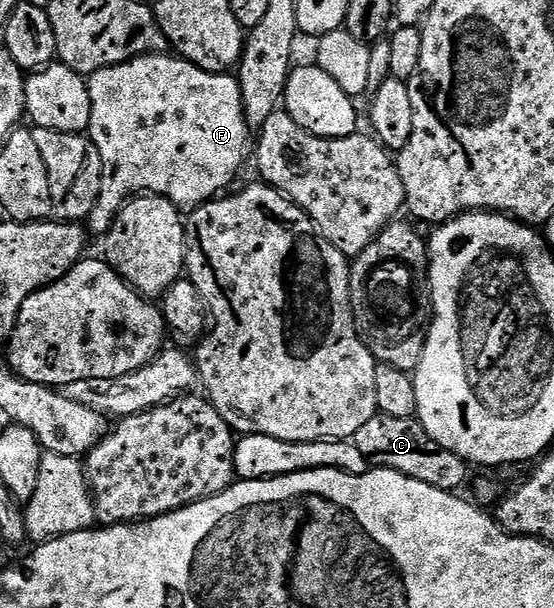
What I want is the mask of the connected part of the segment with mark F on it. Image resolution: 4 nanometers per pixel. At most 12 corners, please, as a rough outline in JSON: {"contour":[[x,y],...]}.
{"contour":[[143,54],[89,75],[104,176],[135,196],[225,191],[252,131],[233,73]]}

